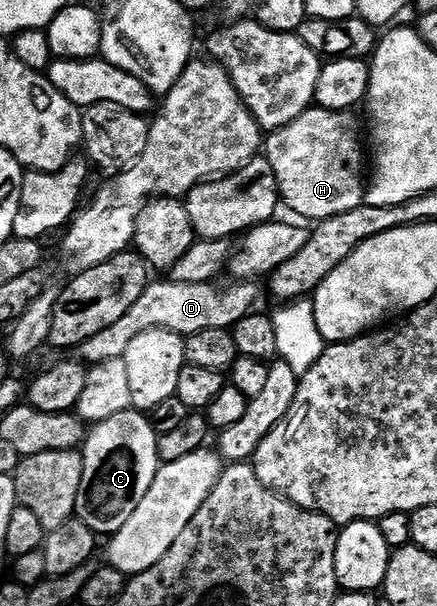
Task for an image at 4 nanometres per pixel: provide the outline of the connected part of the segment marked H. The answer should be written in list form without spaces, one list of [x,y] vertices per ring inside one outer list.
[[[311,106],[302,117],[290,121],[290,125],[271,132],[266,139],[266,157],[280,182],[280,197],[300,215],[323,221],[338,217],[338,213],[350,213],[366,203],[366,143],[360,140],[360,123],[352,111],[331,111],[325,107]]]

